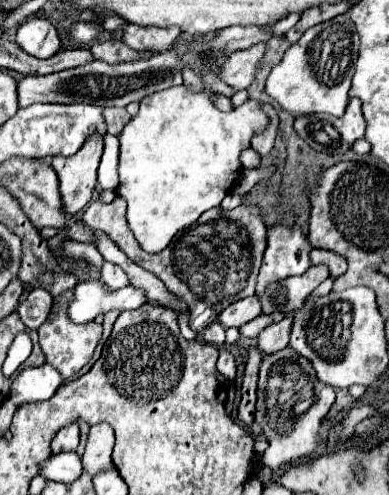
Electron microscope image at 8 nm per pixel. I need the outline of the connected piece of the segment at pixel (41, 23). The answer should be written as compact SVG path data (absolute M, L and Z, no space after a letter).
M29 18L23 22L17 30L17 44L35 58L49 58L61 48L57 30L45 18Z

